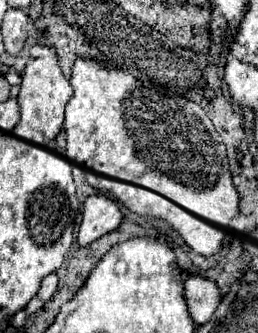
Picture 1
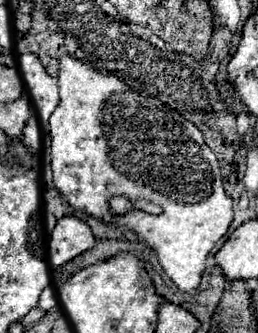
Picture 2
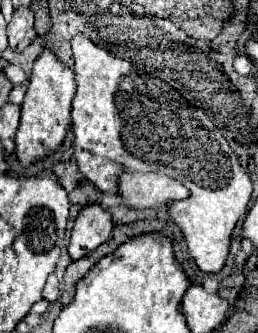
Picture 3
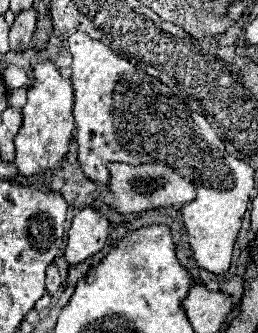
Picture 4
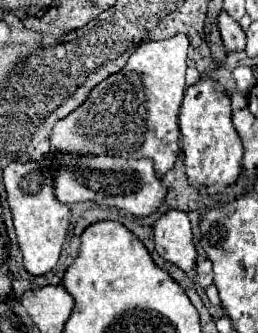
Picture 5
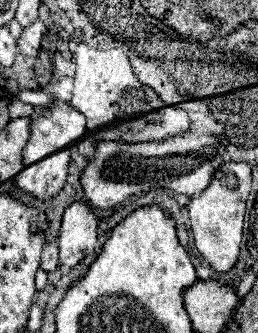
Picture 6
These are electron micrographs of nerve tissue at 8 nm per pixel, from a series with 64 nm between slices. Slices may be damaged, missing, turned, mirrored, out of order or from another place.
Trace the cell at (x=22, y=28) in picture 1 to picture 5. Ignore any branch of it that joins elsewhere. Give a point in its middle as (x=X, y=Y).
(x=234, y=40)

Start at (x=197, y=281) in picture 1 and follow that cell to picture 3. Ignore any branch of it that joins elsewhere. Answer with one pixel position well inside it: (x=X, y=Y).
(x=204, y=312)

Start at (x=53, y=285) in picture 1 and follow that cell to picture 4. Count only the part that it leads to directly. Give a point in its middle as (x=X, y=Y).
(x=53, y=279)

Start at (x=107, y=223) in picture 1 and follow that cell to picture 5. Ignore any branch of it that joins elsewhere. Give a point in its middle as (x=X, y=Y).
(x=173, y=233)

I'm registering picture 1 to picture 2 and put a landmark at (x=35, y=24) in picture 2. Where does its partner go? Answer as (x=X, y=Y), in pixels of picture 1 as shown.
(x=46, y=20)

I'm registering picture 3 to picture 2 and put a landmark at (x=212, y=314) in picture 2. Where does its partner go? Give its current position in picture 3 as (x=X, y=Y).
(x=234, y=296)

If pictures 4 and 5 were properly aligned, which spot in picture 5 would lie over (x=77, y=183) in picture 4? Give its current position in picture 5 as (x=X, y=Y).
(x=180, y=183)

